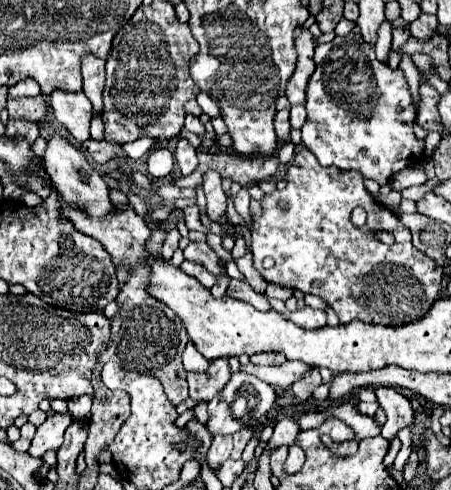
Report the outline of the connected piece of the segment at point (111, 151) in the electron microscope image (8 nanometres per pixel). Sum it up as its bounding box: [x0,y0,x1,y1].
[81,140,123,164]

